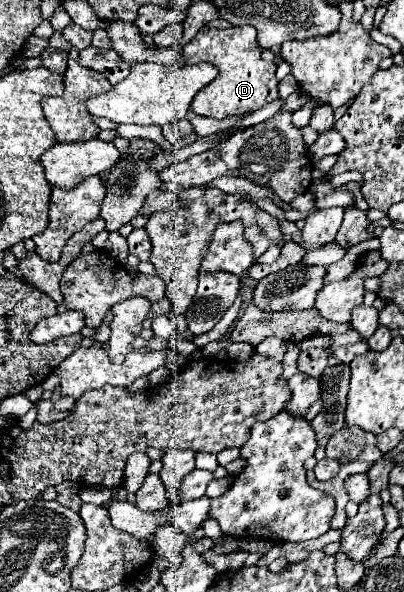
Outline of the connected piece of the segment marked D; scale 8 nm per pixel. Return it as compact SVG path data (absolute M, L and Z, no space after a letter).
M252 25L230 27L230 29L212 29L202 27L198 35L182 47L182 57L186 63L208 61L218 67L218 77L210 87L204 87L192 101L192 109L198 115L224 119L228 115L242 115L248 111L256 111L266 103L278 97L278 79L276 79L276 63L266 63L260 57L260 45L256 41L256 29Z

